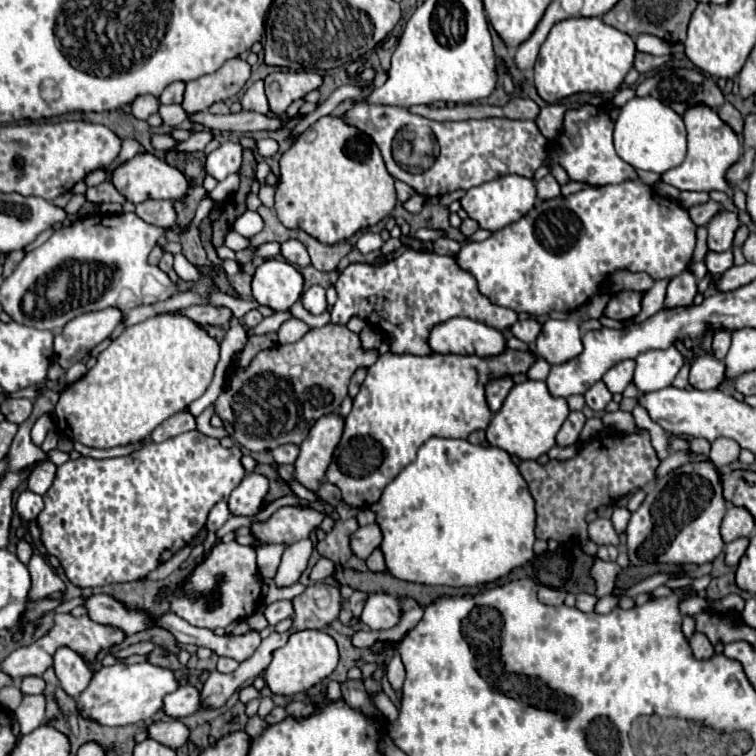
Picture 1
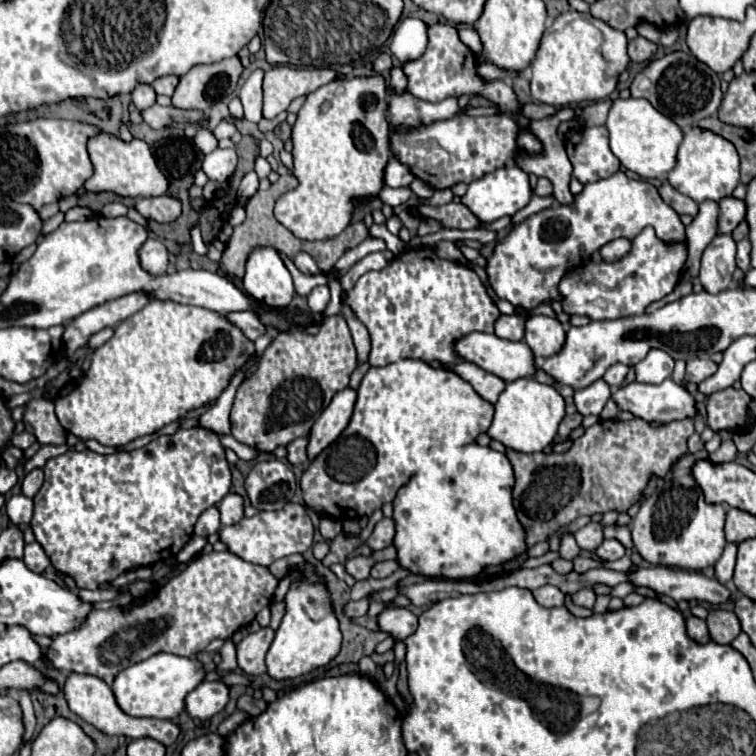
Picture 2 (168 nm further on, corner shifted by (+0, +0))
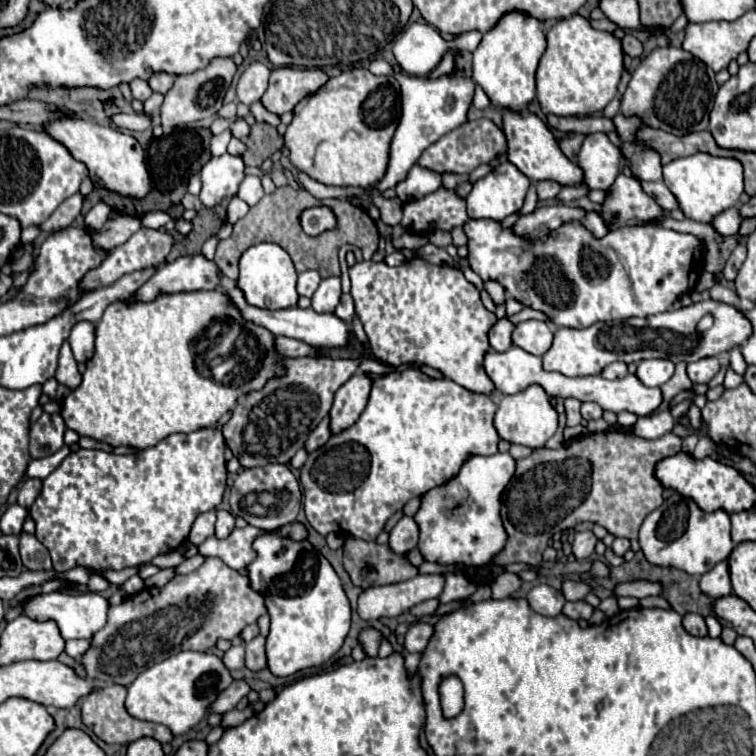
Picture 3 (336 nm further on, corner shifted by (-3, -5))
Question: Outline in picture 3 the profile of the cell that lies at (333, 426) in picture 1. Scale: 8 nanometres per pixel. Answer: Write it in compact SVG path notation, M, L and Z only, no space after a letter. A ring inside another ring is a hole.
M367 374L351 376L337 390L333 408L329 412L331 434L339 434L341 430L345 430L357 422L357 418L361 416L361 412L367 404L369 390L371 390L371 380L367 378Z

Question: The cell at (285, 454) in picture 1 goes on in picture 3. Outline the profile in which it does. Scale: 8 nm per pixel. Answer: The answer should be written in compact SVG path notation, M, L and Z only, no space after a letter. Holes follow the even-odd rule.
M323 418L319 422L319 426L309 434L309 438L305 442L305 450L313 452L313 450L321 448L329 440L329 436L331 436L331 432L329 432L329 418Z

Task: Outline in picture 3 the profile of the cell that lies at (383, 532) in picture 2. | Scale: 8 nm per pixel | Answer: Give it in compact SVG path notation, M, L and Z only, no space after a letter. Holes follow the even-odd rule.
M403 516L395 528L389 532L389 548L395 554L405 554L407 550L413 550L417 546L417 524L413 522L413 518Z

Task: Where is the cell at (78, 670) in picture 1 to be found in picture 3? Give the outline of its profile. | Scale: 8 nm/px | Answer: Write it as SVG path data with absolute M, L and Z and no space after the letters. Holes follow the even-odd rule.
M99 686L93 692L89 692L83 698L81 704L81 718L83 724L103 742L109 744L129 744L133 740L139 740L143 736L151 736L161 744L169 744L173 740L173 732L163 726L163 724L155 724L155 722L143 722L137 720L133 716L129 716L129 712L125 710L125 688L123 686Z

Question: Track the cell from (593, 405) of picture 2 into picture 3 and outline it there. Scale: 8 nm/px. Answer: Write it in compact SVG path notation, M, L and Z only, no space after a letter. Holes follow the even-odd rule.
M583 402L583 404L581 404L581 416L583 416L585 420L599 420L601 414L603 414L603 410L601 410L601 406L597 406L595 402Z

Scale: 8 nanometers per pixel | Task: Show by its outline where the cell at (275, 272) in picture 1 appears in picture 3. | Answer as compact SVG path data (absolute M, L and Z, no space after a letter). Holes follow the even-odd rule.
M255 244L249 250L245 250L239 260L237 286L243 290L245 300L253 306L269 308L269 310L297 306L299 294L295 290L295 280L297 280L297 272L293 268L293 262L289 254L277 244Z

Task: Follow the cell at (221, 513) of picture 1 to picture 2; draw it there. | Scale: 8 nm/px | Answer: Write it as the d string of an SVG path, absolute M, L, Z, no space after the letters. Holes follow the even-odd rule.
M210 507L206 509L198 521L196 521L196 527L194 527L194 533L200 535L200 537L208 537L212 533L216 533L220 529L220 517L218 517L218 509L216 507Z

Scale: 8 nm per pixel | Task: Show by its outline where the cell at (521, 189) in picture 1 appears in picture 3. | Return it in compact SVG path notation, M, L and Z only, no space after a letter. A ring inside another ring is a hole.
M501 162L491 174L473 184L467 196L467 214L477 220L501 222L523 206L529 178L511 162Z

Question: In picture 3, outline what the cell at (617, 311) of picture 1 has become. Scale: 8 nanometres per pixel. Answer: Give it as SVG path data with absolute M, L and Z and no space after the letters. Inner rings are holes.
M469 220L465 224L465 234L469 238L469 264L483 280L497 280L515 300L545 312L557 326L567 328L587 328L595 322L627 320L633 316L651 316L665 312L681 294L693 290L699 278L697 270L703 252L703 244L697 236L651 224L609 230L601 240L593 238L593 234L581 224L563 224L541 244L531 244L515 236L511 228L503 230L501 224L493 220ZM561 282L567 282L567 288L571 292L571 300L567 304L561 304Z

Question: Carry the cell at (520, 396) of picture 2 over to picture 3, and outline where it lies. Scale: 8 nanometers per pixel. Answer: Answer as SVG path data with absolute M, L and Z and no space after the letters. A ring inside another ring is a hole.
M537 384L525 388L517 394L505 396L499 402L499 408L495 414L495 428L497 428L497 434L501 440L507 440L511 444L521 444L521 446L527 446L533 450L545 446L545 442L555 434L557 424L559 424L557 410L551 406L551 400L545 394L545 390L541 390L541 386L537 386Z

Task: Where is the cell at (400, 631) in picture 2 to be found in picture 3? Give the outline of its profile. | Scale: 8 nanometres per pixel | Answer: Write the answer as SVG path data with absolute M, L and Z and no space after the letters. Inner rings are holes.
M425 622L411 624L405 634L405 650L407 652L421 652L427 646L431 634L433 634L431 624L425 624Z

